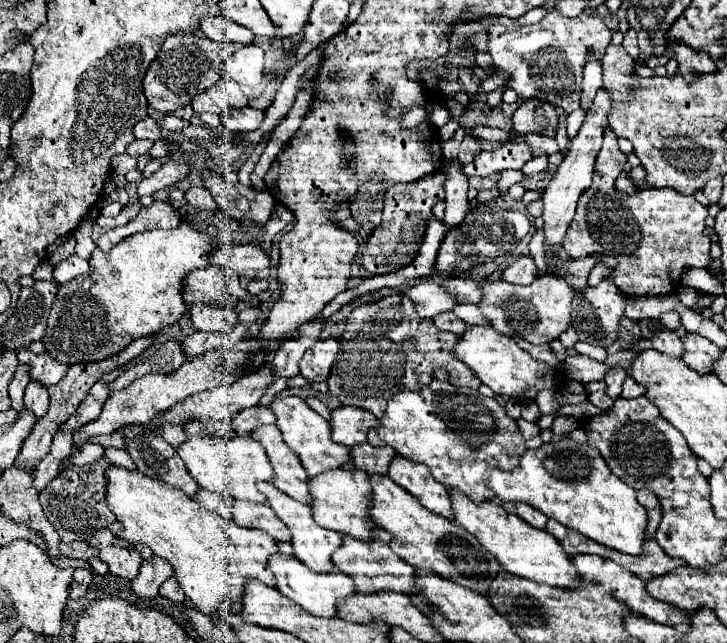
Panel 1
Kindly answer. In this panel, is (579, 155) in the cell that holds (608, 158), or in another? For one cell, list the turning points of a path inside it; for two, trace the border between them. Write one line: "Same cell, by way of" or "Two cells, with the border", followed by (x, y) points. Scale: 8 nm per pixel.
Two cells, with the border (596, 161), (596, 158), (598, 157), (598, 154), (600, 153), (603, 144), (604, 130), (607, 127), (609, 127)

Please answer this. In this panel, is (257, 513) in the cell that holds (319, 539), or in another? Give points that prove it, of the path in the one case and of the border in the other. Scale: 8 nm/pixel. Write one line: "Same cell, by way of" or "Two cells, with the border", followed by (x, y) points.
Two cells, with the border (267, 503), (292, 533), (290, 542)

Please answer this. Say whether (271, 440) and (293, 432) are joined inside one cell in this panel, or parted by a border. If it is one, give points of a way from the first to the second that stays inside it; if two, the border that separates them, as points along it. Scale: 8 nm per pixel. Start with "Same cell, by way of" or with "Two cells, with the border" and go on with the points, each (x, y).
Two cells, with the border (276, 423), (279, 433), (282, 433), (284, 442), (292, 450), (295, 450), (296, 454), (300, 457), (302, 466), (306, 469), (309, 479)

